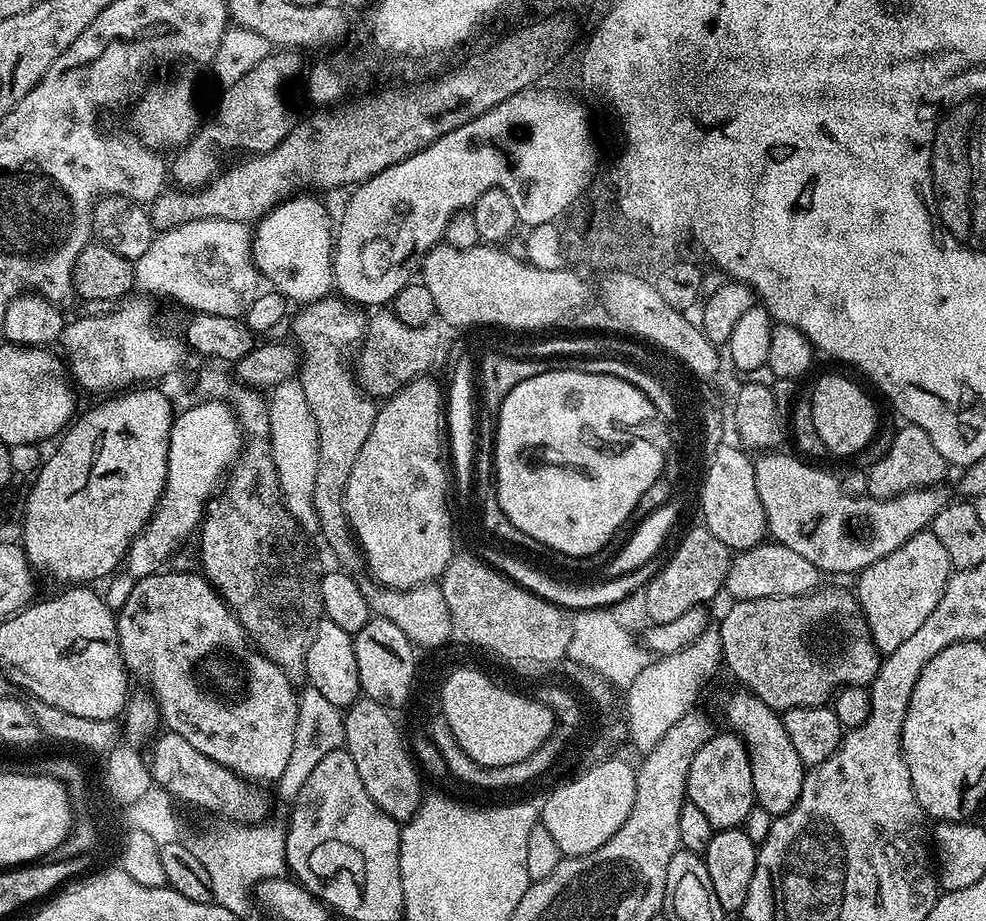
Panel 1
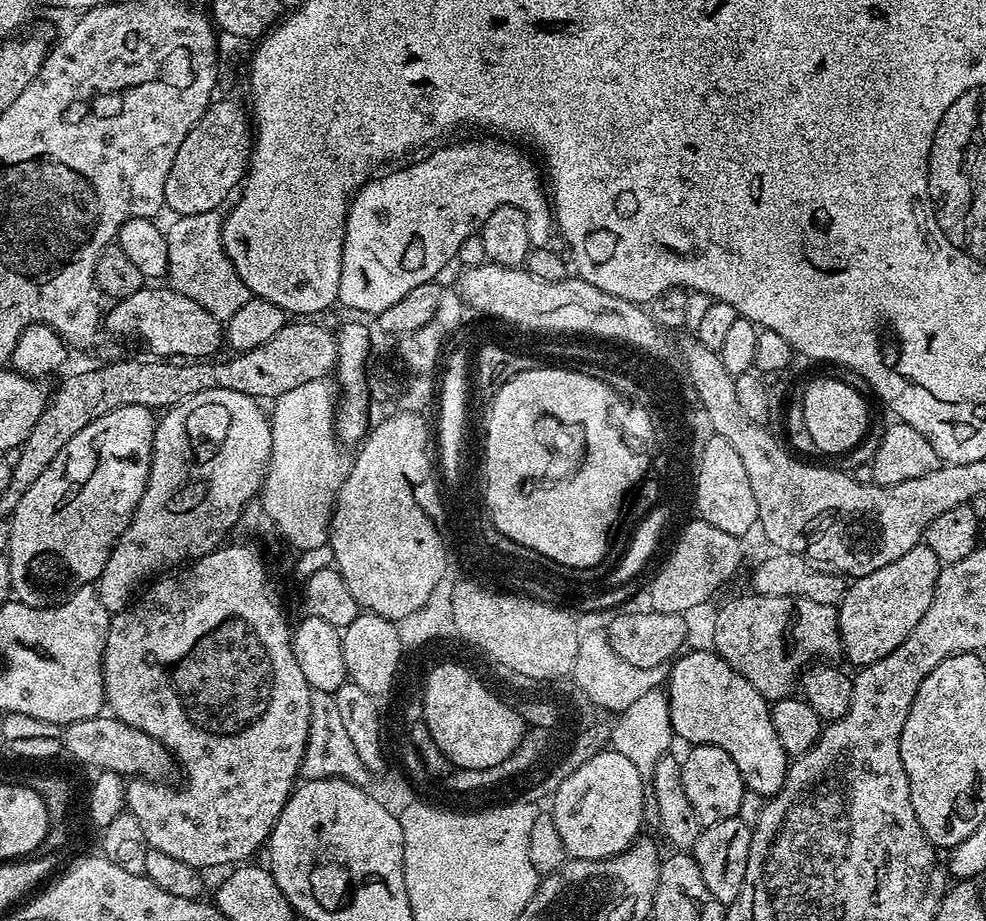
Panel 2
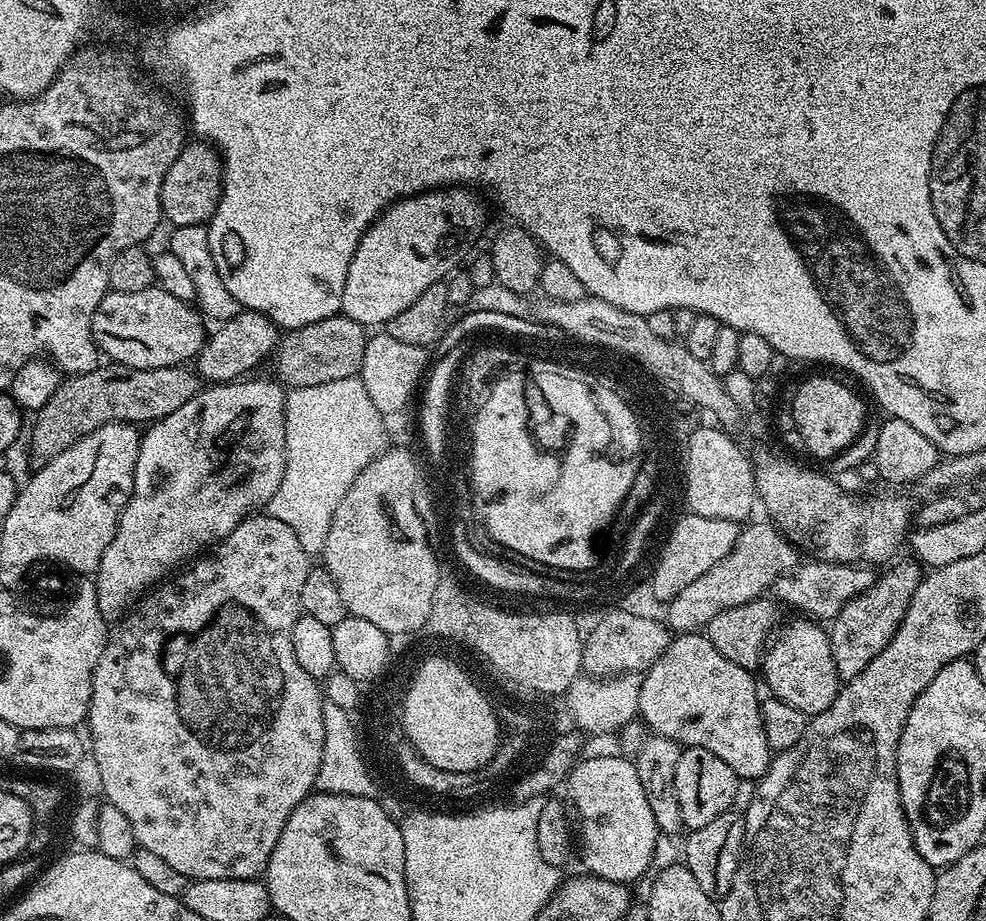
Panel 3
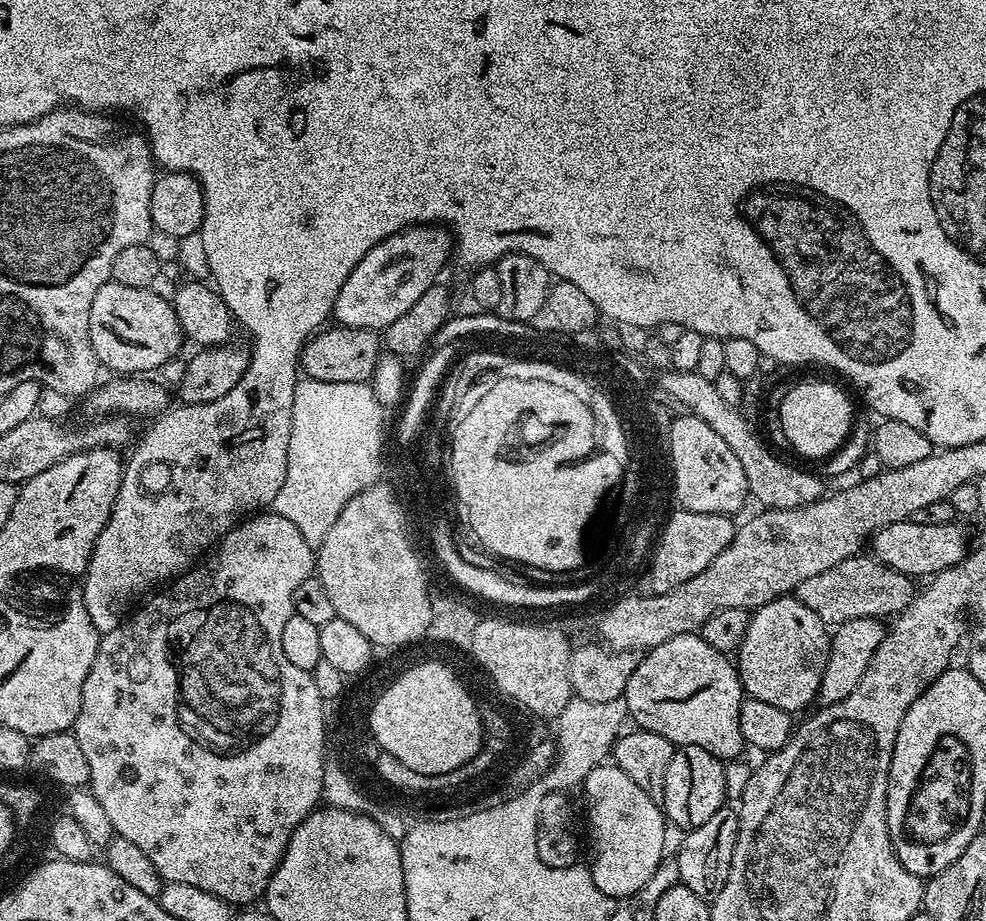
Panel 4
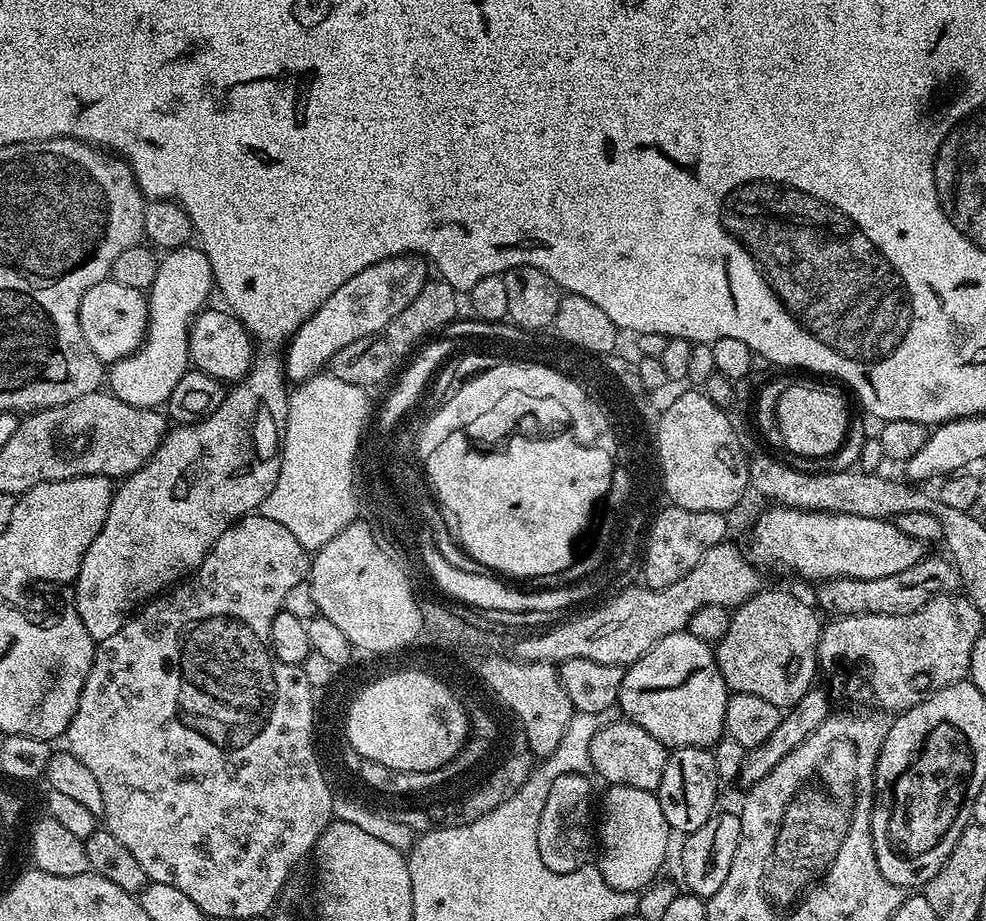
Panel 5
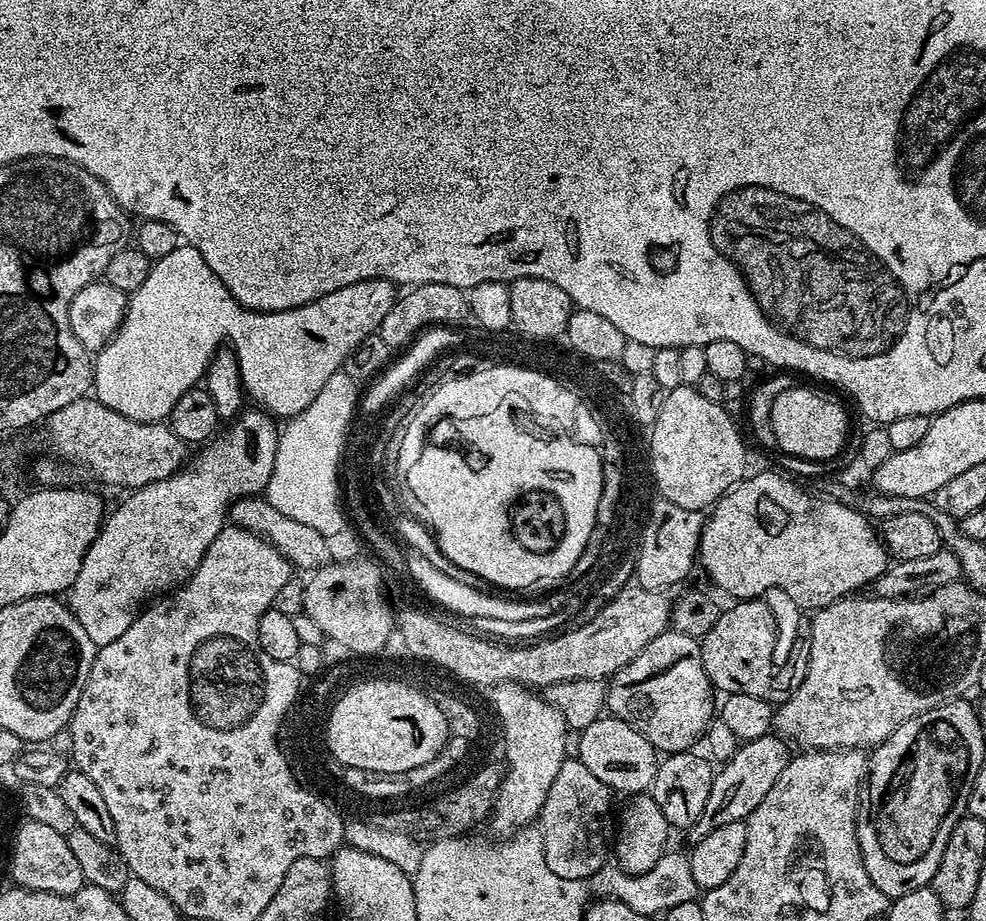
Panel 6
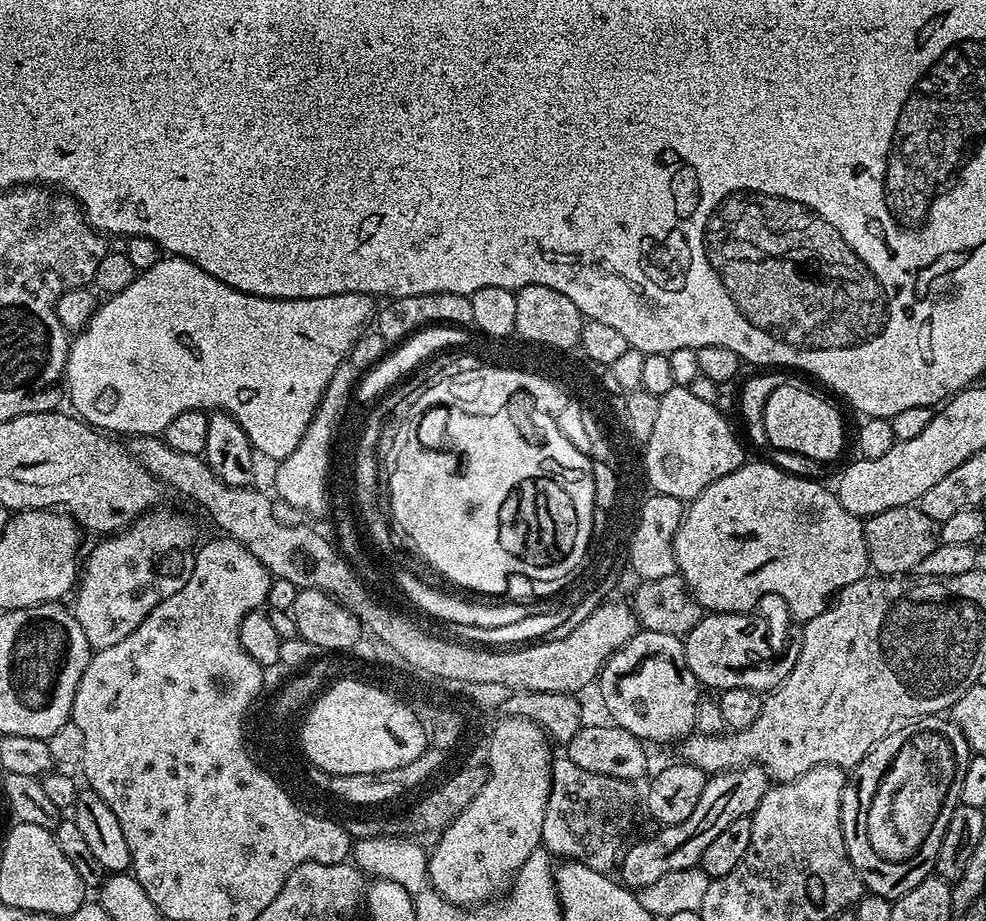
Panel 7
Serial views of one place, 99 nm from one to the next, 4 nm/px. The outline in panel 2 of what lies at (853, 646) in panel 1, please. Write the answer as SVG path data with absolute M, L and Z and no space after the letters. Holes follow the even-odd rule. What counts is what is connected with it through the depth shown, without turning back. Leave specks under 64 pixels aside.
M747 595L736 596L717 610L712 620L711 647L734 671L742 674L742 678L746 678L746 682L750 682L750 686L754 686L754 690L758 690L765 700L785 700L793 695L792 687L795 684L797 687L801 670L807 669L817 658L832 662L836 655L841 655L837 605L810 602L810 598L797 596L770 598Z

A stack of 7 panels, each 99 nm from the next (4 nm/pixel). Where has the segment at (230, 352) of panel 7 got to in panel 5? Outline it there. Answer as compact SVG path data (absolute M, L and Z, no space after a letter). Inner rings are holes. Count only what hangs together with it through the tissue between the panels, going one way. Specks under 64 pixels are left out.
M173 248L165 256L168 257L160 260L158 274L147 293L148 333L144 335L143 344L137 352L116 361L106 372L106 384L112 395L139 408L159 409L167 405L174 386L178 386L178 378L189 371L188 328L209 303L208 295L214 292L212 267L203 248ZM411 254L391 256L374 266L366 266L366 270L362 270L362 274L354 274L354 278L350 278L350 282L338 286L338 290L334 290L334 294L330 294L330 298L326 298L326 302L322 302L322 306L318 306L315 314L306 322L302 322L300 329L287 341L288 353L283 353L282 356L287 379L292 382L308 380L323 369L320 368L323 364L325 367L331 362L334 354L338 350L342 350L342 346L350 346L350 342L363 336L383 333L384 327L392 321L394 314L406 310L406 306L410 306L410 302L414 302L418 290L422 290L426 279L424 268L426 269L426 264L421 257Z

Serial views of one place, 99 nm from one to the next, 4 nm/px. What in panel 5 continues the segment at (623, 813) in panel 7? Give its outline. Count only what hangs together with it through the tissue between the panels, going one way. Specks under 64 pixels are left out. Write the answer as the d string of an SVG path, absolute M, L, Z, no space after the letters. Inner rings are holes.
M562 774L550 782L550 794L546 794L546 806L542 806L542 818L538 818L538 854L542 854L542 866L554 870L554 874L570 874L589 863L594 852L594 820L592 824L592 784L584 774Z

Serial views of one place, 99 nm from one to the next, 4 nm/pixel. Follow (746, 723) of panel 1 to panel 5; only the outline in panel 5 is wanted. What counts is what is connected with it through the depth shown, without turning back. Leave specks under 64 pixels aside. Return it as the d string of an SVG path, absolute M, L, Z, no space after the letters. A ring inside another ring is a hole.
M687 630L675 632L658 642L642 658L624 668L618 708L632 723L654 734L669 749L711 749L725 735L728 683L716 665L716 653Z

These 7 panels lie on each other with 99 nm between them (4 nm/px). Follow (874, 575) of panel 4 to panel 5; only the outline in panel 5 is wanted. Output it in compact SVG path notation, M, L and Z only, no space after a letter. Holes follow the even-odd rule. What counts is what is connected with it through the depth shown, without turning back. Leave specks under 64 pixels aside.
M925 555L910 570L902 570L902 574L890 574L886 578L838 578L826 580L819 585L815 603L821 609L832 612L833 617L857 616L858 614L910 614L917 612L926 602L941 595L954 584L954 568L943 555Z

